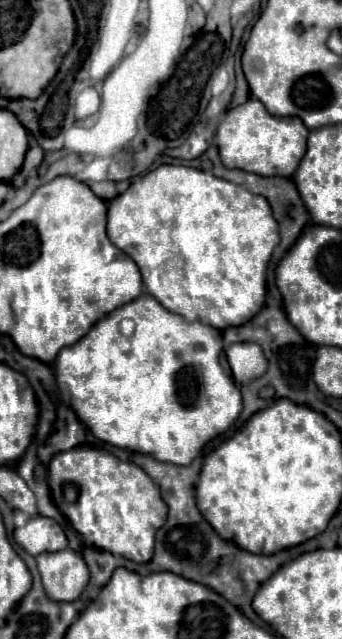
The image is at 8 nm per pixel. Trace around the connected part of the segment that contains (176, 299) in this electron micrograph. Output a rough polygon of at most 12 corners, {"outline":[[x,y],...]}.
{"outline":[[158,166],[108,204],[150,294],[224,330],[266,300],[264,196]]}

